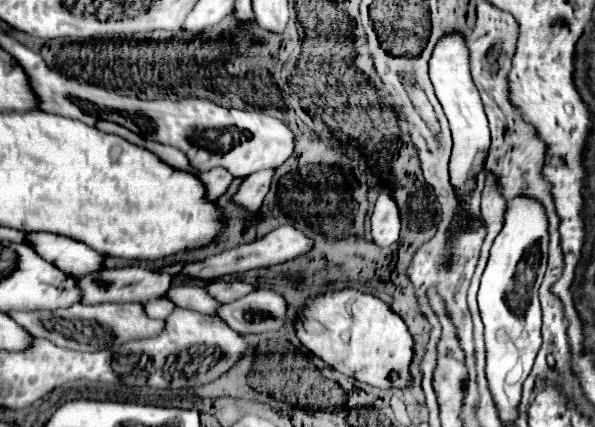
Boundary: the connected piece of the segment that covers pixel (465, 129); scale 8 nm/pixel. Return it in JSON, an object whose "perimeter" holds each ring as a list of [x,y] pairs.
{"perimeter":[[[448,35],[438,41],[434,55],[430,59],[430,79],[436,91],[436,97],[450,121],[454,149],[450,157],[450,183],[454,187],[456,199],[462,203],[464,197],[472,193],[472,185],[480,169],[484,169],[488,147],[490,147],[490,129],[482,109],[480,95],[472,83],[470,67],[468,67],[468,47],[462,35]]]}

